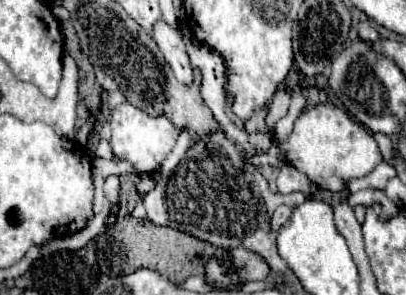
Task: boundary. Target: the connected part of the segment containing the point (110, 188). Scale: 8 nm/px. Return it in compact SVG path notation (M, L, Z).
M108 178L106 184L104 184L104 196L110 204L116 204L118 202L118 178Z

